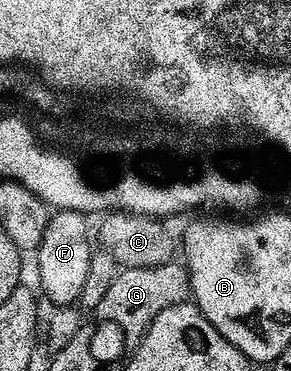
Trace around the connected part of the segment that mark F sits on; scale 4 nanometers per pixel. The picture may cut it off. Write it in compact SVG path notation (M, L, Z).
M56 210L45 225L45 237L37 248L39 283L55 305L75 305L89 274L89 257L93 250L93 235L87 232L88 216L79 211Z

